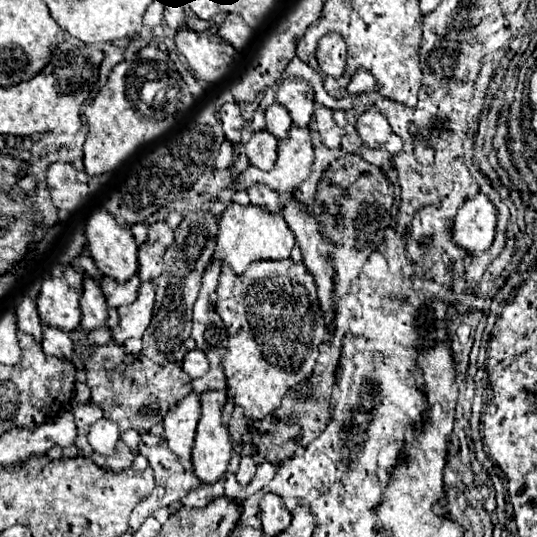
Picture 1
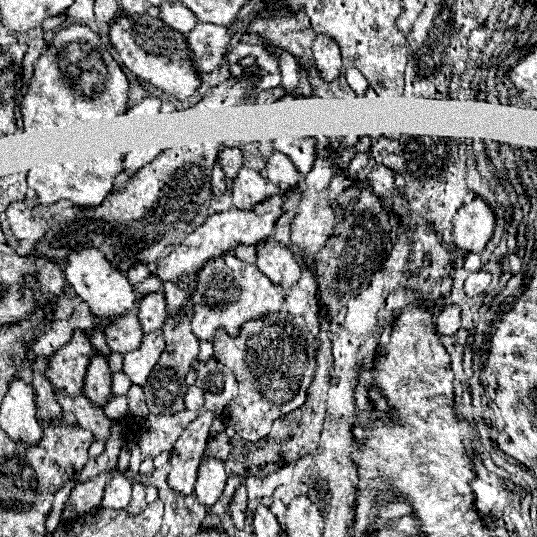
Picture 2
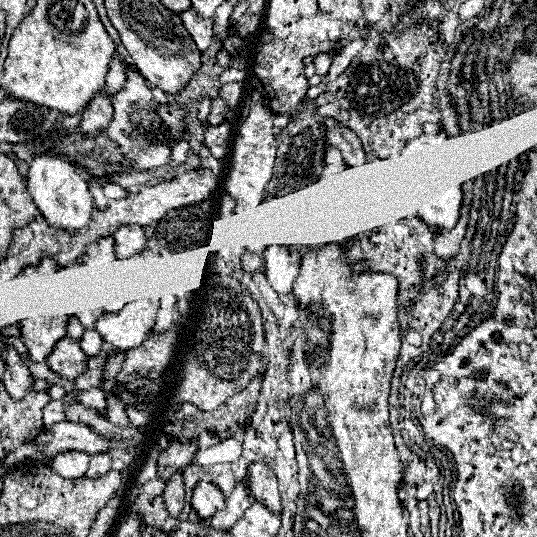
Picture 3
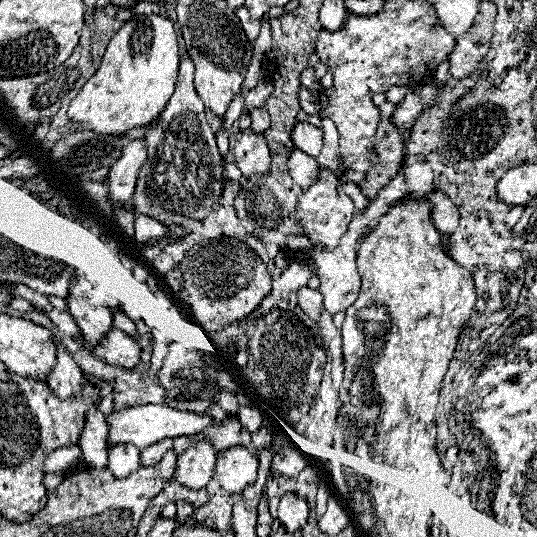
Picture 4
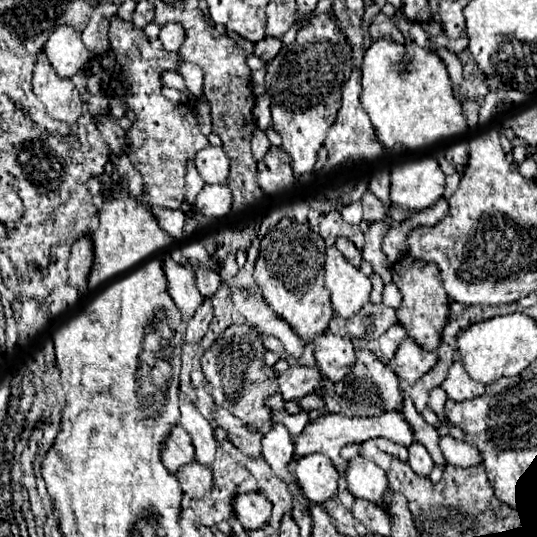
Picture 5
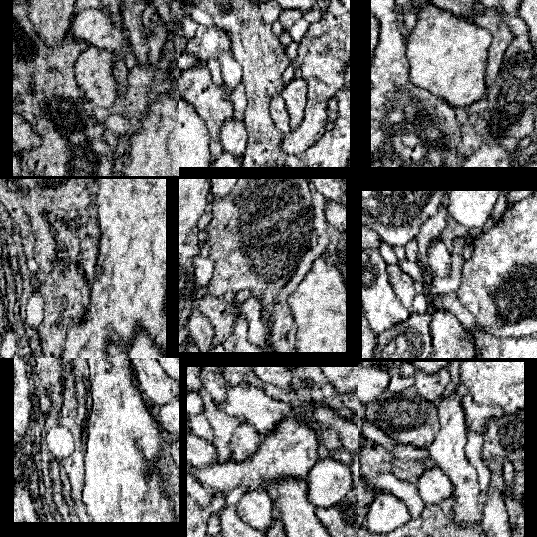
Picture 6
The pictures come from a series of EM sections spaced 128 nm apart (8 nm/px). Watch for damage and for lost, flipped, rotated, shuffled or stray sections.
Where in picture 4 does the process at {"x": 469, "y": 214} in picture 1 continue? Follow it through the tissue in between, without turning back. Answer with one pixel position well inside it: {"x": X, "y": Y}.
{"x": 517, "y": 188}

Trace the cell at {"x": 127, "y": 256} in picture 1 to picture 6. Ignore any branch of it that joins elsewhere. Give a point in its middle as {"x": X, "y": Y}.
{"x": 470, "y": 201}

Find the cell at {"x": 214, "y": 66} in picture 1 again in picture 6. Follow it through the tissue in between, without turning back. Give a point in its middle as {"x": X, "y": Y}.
{"x": 323, "y": 54}

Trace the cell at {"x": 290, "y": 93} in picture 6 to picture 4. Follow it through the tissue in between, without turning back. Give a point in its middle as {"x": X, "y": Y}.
{"x": 252, "y": 156}

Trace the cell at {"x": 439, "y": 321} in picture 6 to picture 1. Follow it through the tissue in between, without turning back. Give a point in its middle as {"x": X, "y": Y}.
{"x": 59, "y": 304}

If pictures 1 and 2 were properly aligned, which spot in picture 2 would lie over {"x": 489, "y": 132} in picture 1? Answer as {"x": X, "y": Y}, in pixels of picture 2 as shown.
{"x": 467, "y": 155}

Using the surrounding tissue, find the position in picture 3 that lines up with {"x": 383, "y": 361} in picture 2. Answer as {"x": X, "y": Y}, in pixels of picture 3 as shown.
{"x": 329, "y": 341}

